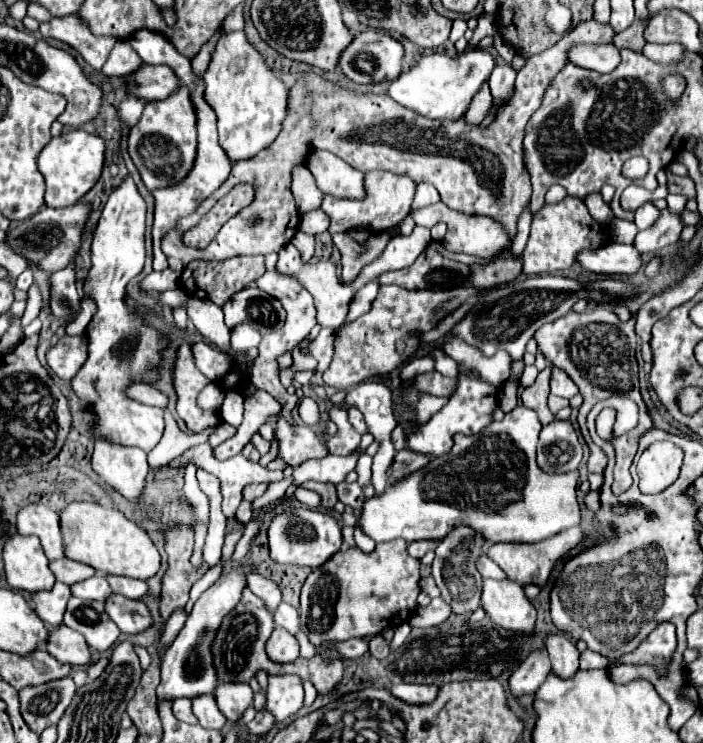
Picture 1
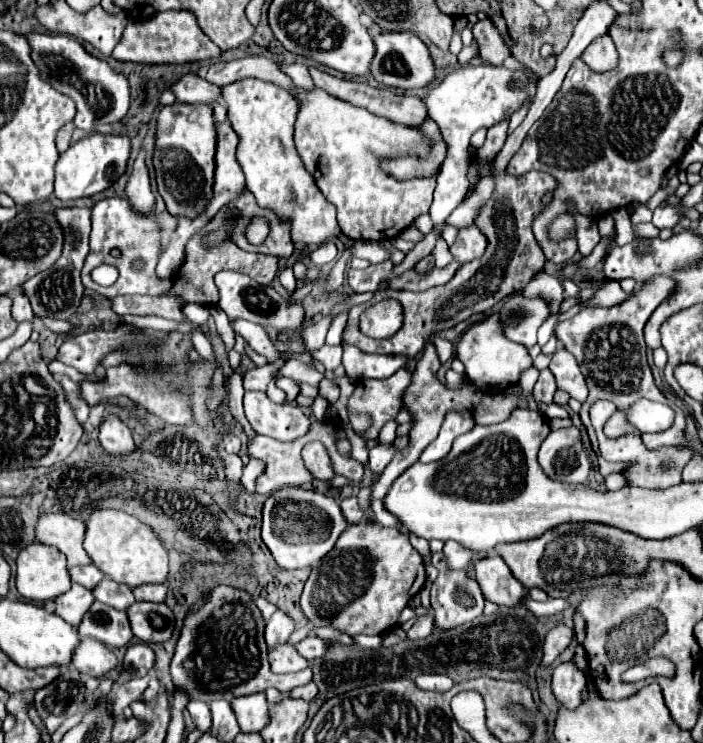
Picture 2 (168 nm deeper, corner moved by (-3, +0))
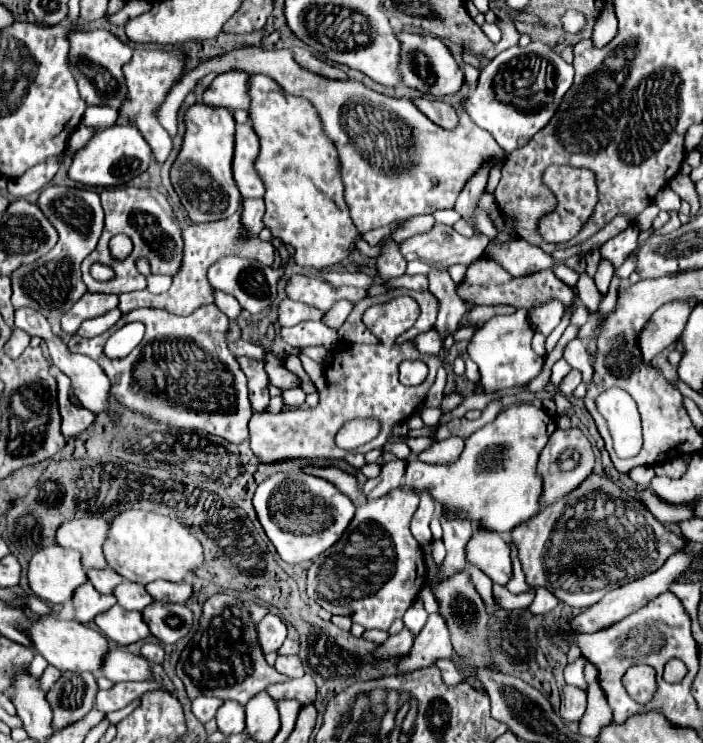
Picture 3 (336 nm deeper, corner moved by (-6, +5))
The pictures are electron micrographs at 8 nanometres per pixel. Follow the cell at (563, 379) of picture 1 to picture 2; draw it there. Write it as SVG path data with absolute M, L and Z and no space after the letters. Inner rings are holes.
M557 350L553 354L549 370L553 372L559 390L565 390L571 398L575 398L579 402L585 402L585 398L587 398L585 378L583 378L575 358L567 350Z

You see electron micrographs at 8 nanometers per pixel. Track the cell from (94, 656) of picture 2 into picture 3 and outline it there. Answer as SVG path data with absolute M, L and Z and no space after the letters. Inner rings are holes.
M116 645L110 647L110 651L106 655L106 661L104 661L104 667L102 667L102 673L112 683L150 681L152 679L152 667L144 657L122 651Z

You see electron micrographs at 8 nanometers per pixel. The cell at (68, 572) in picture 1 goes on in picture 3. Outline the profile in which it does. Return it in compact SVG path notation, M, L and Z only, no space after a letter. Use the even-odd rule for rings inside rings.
M92 569L92 571L88 571L88 579L100 593L112 593L122 581L122 577L112 569L104 569L104 571Z

